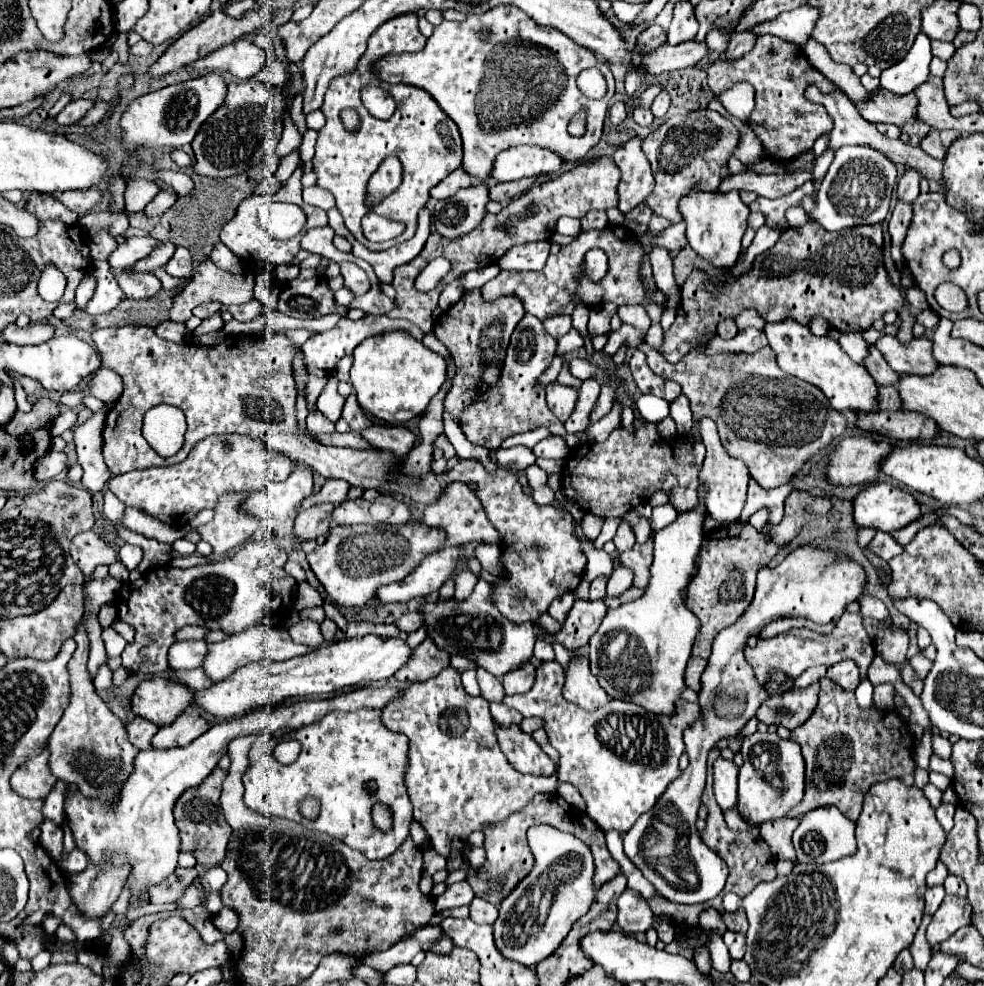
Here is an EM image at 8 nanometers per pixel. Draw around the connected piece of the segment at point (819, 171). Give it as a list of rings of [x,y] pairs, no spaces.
[[[826,149],[826,151],[816,159],[816,163],[814,163],[814,179],[822,179],[822,177],[824,177],[824,173],[828,171],[832,159],[834,159],[834,149]]]

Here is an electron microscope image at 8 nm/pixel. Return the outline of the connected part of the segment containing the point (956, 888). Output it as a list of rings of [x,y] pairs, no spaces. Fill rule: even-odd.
[[[948,875],[944,881],[946,893],[956,893],[956,895],[966,895],[966,883],[964,879],[958,879],[956,875]]]

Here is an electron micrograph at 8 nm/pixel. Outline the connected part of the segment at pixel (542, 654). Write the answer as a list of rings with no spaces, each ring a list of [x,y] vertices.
[[[538,639],[536,647],[534,647],[534,657],[540,659],[540,661],[554,661],[554,651],[552,651],[552,645],[544,639]]]

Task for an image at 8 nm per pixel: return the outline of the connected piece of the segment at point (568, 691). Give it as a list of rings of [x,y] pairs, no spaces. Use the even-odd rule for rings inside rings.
[[[584,655],[572,657],[566,669],[564,697],[586,711],[596,711],[598,707],[604,707],[606,703],[610,703],[610,695],[602,691],[598,679],[594,679],[594,675],[590,673],[590,667]]]

